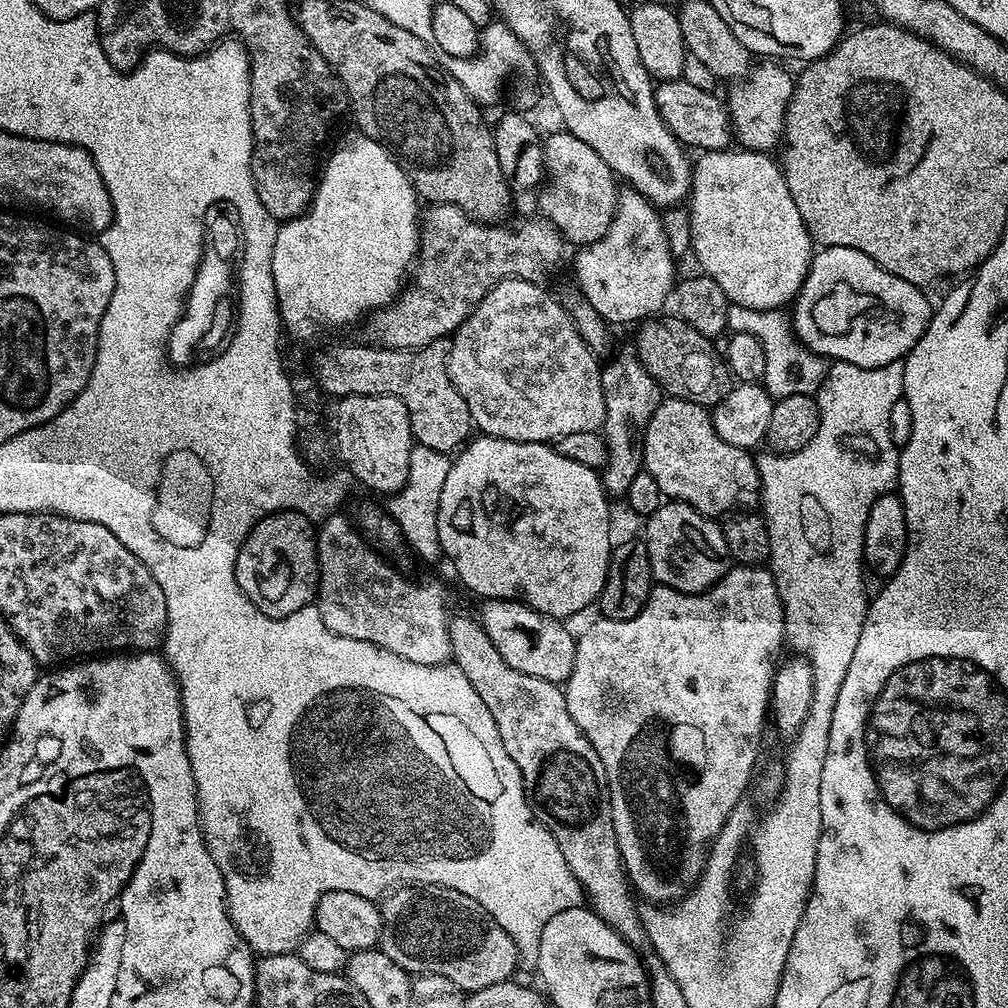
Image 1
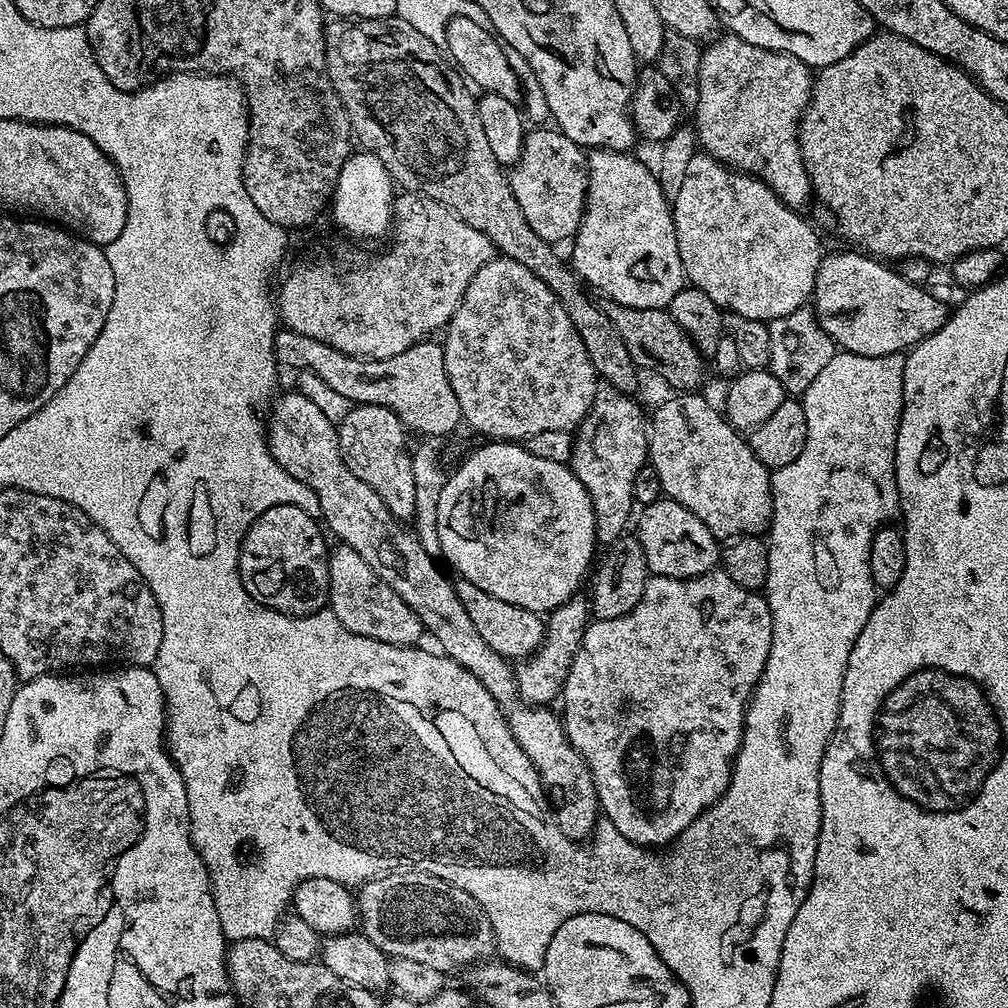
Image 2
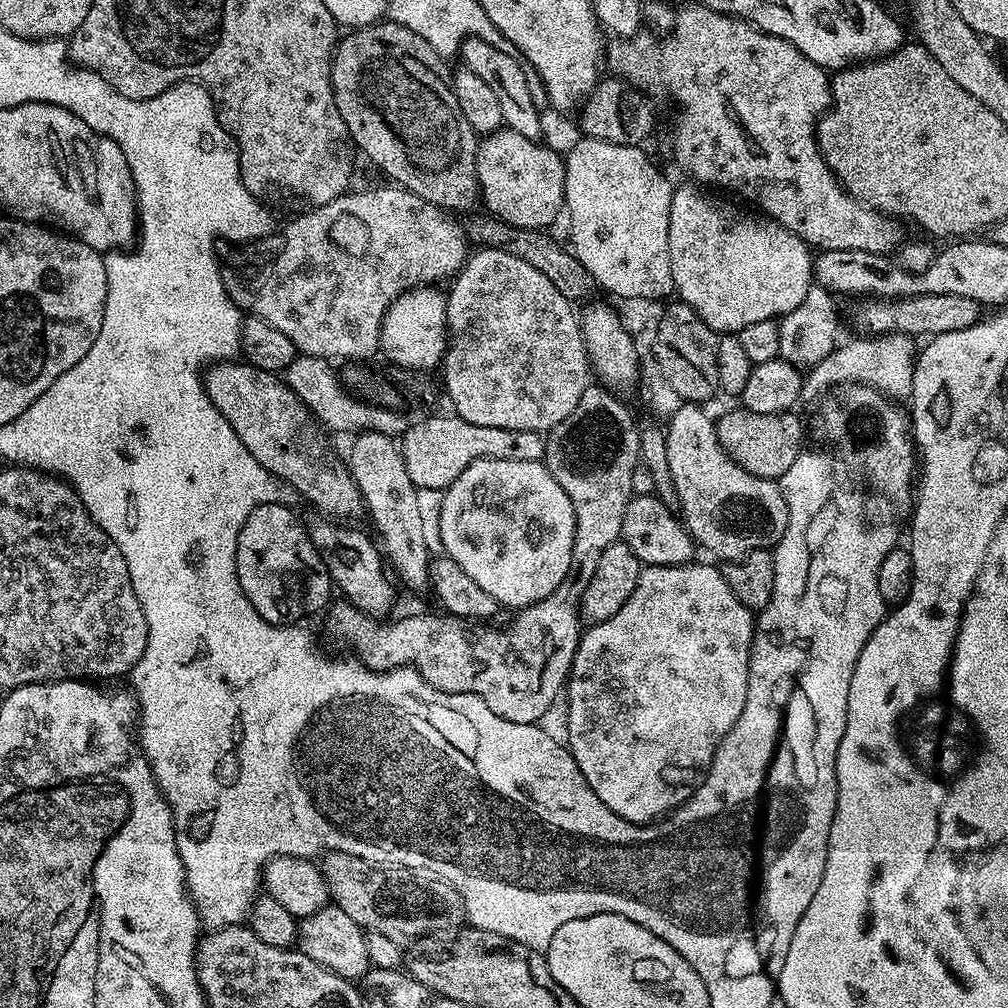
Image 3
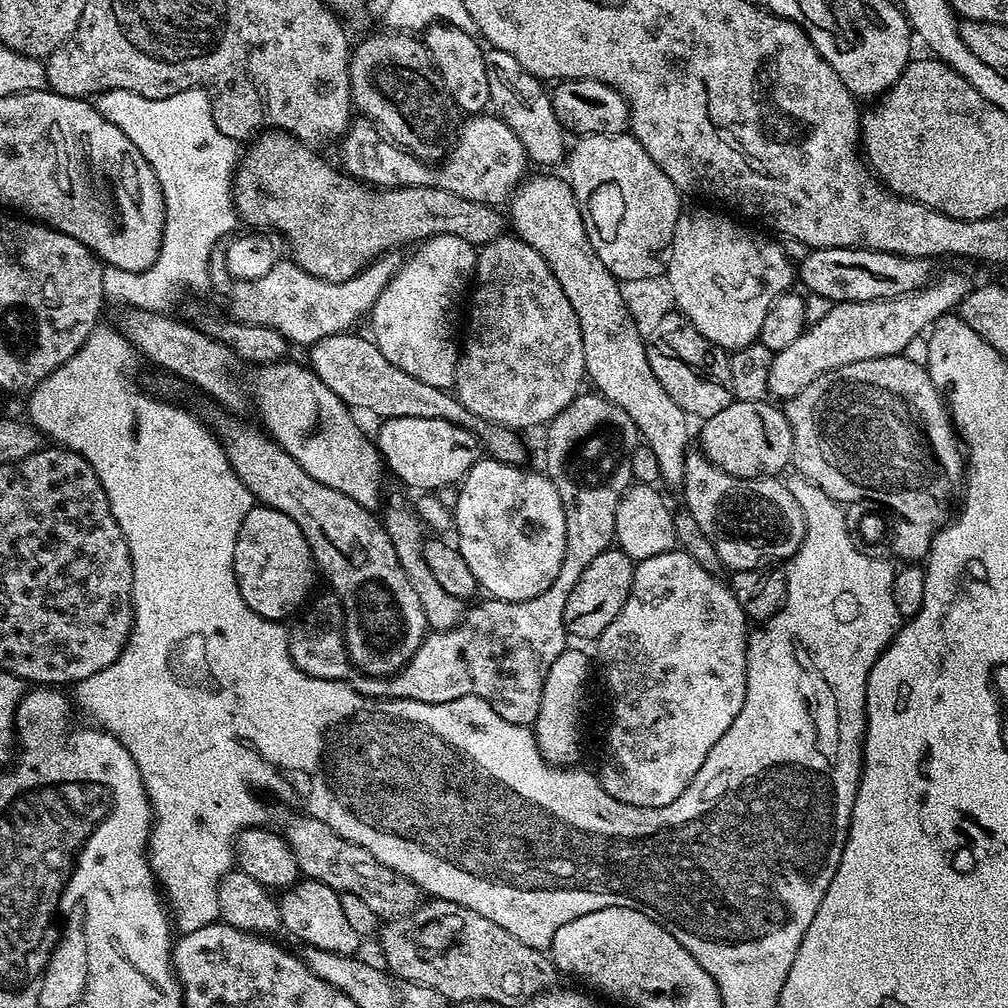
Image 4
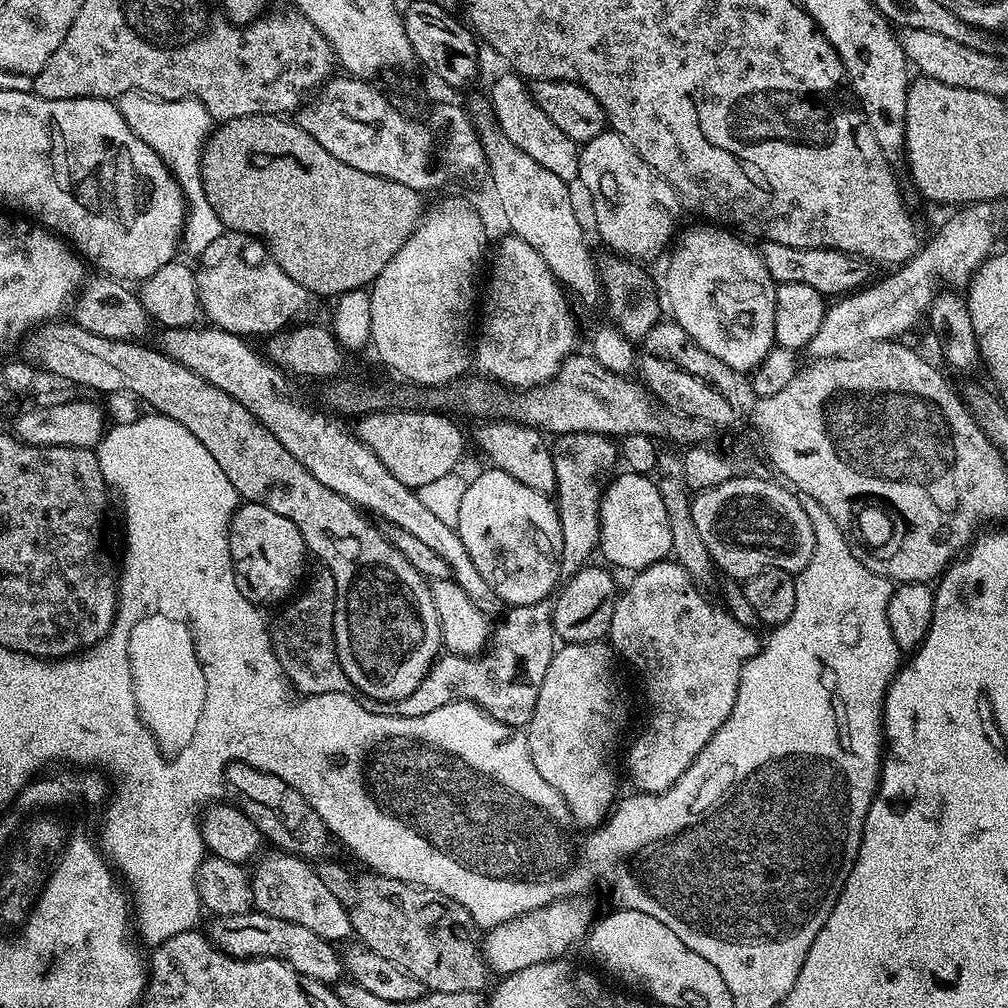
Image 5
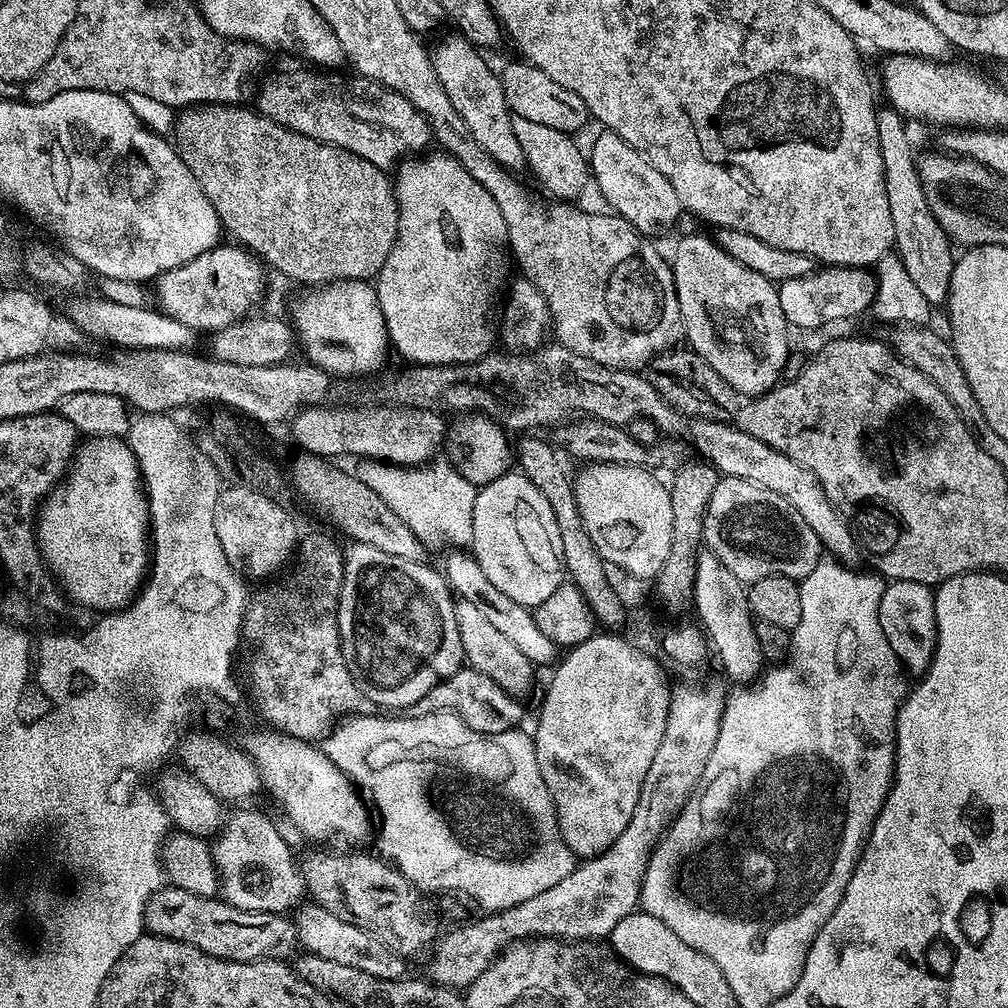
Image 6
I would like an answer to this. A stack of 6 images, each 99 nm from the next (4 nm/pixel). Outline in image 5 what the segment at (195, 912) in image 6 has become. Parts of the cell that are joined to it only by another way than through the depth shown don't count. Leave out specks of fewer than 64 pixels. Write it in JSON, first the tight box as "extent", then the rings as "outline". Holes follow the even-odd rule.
{"extent":[206,910,345,986],"outline":[[[255,910],[233,916],[217,916],[211,922],[213,924],[206,928],[207,935],[227,956],[236,956],[240,960],[281,960],[300,973],[305,981],[315,982],[320,986],[335,985],[345,975],[344,961],[337,945],[326,938],[318,938],[314,930],[298,926],[298,922],[286,922],[286,918],[274,918]]]}

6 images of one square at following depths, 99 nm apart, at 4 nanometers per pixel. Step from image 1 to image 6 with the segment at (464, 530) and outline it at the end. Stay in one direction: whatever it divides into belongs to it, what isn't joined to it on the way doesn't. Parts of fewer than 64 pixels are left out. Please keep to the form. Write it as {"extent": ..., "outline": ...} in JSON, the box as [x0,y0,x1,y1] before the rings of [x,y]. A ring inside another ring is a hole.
{"extent":[470,474,565,606],"outline":[[[523,474],[512,475],[499,476],[477,491],[470,552],[498,590],[516,603],[535,606],[565,583],[562,538],[550,502]]]}

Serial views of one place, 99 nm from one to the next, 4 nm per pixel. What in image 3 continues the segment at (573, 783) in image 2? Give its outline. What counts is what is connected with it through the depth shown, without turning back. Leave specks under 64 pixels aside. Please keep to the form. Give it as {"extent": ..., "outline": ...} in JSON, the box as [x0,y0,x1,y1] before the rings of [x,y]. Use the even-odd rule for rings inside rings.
{"extent":[202,362,365,522],"outline":[[[240,362],[213,363],[202,379],[206,394],[230,426],[234,426],[246,450],[258,458],[266,471],[291,486],[303,499],[305,496],[325,517],[352,522],[355,516],[365,515],[364,499],[347,463],[339,464],[328,453],[325,433],[298,394],[277,373],[247,362],[236,363]]]}

